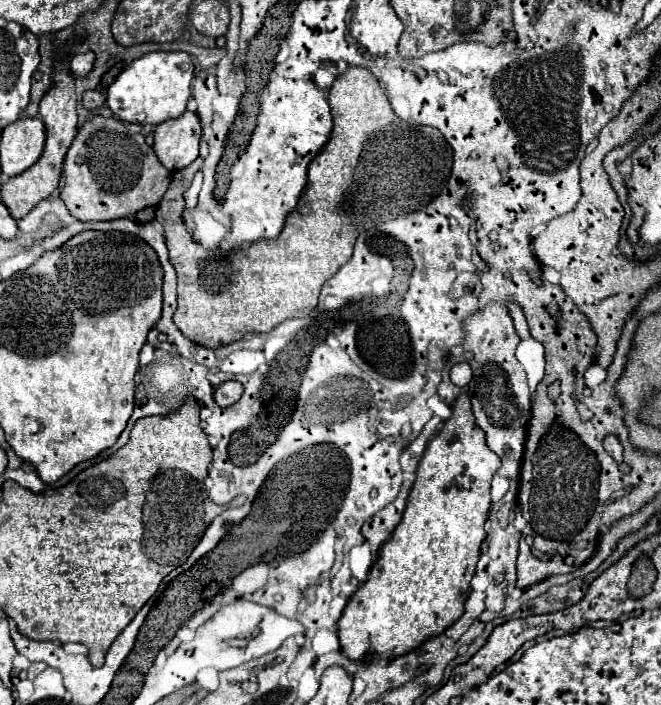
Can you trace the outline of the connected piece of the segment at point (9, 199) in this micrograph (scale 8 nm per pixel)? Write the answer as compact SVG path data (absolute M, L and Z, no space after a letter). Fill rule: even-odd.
M60 60L62 64L56 68L56 76L54 82L56 86L42 98L40 102L40 116L44 120L46 126L46 146L44 152L40 156L40 160L36 162L36 166L28 168L28 172L22 172L20 176L8 178L8 182L2 184L2 202L8 206L10 214L18 220L22 216L26 216L40 200L48 198L60 182L62 176L62 164L64 164L64 156L76 136L76 124L78 124L78 116L76 116L76 94L74 94L74 84L72 78L66 72L68 60Z

